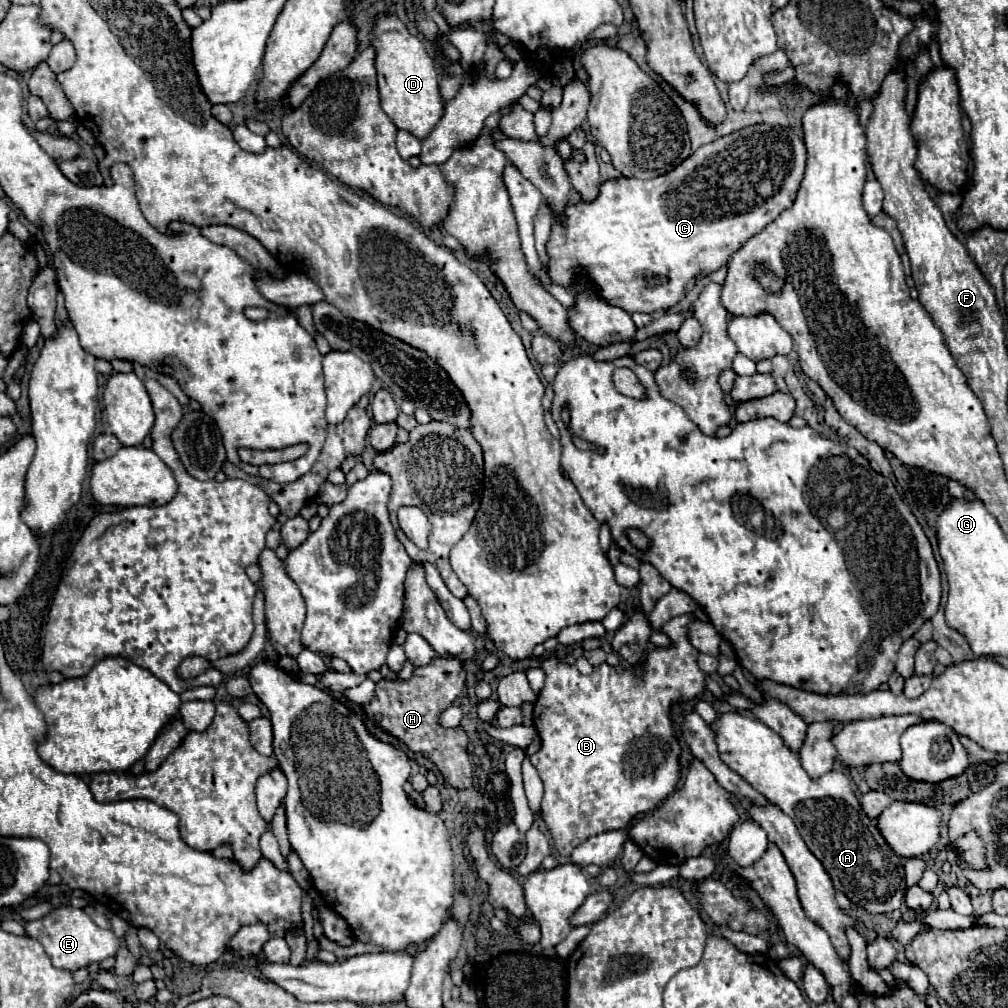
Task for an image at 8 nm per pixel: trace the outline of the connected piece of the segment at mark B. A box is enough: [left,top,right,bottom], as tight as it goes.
[530,614,706,856]

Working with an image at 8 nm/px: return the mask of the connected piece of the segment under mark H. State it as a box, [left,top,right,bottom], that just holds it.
[364,658,472,788]

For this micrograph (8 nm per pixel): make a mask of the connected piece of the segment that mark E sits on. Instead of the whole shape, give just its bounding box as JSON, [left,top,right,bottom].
[26,906,118,972]

